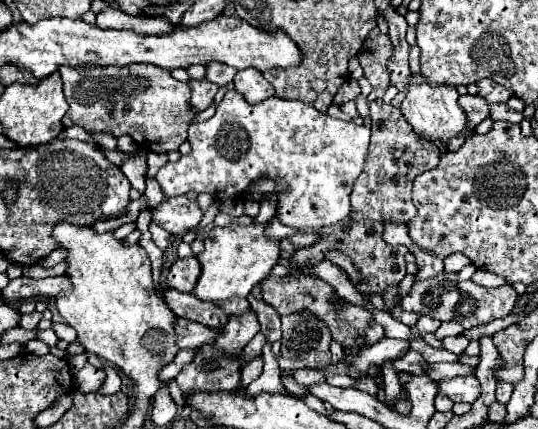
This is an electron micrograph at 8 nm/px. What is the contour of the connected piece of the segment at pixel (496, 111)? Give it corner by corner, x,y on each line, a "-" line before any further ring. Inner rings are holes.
492,104
492,106
490,106
490,118
492,118
492,120
514,122
514,124
520,124
520,122
522,122
522,114
510,110
506,104

